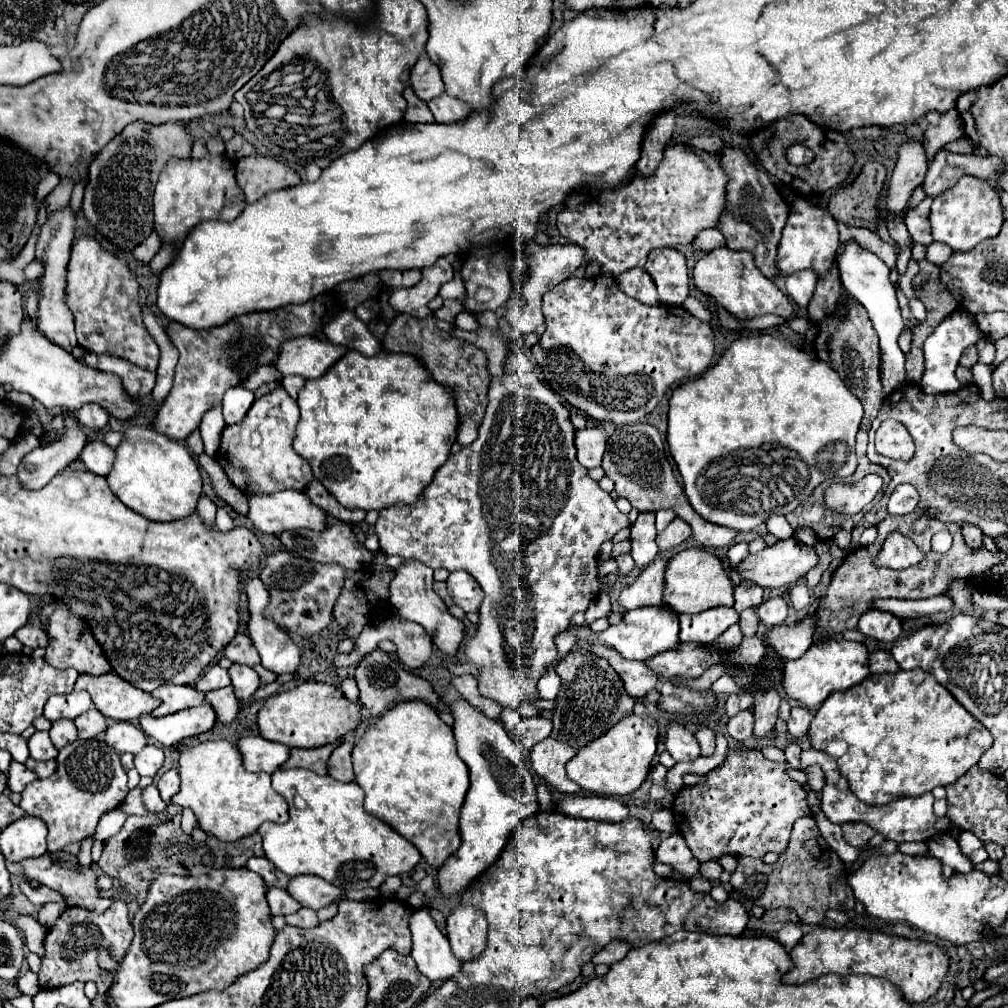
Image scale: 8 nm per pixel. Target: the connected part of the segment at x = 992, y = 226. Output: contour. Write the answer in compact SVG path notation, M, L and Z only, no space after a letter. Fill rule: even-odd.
M963 176L959 182L943 192L943 196L937 196L931 204L931 234L935 242L943 242L951 246L955 252L959 250L971 250L979 242L993 238L1003 224L1003 214L1001 214L1001 202L997 190L993 190L985 180L975 178L975 176Z

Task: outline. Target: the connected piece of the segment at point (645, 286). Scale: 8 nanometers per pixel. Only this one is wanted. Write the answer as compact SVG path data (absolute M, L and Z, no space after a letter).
M631 268L627 272L623 272L619 278L619 288L623 288L623 292L643 304L659 304L659 296L655 292L655 282L651 280L651 276L647 276L647 272L643 268Z

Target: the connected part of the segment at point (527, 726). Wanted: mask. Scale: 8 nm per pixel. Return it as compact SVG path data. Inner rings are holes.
M521 718L521 722L517 724L517 740L521 742L523 748L531 750L537 742L541 742L543 738L547 738L551 734L551 720L545 718Z

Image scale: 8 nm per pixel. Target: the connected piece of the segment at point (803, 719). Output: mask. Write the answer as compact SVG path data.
M793 706L793 708L791 708L791 716L789 716L789 720L787 720L789 734L791 734L793 738L801 738L803 734L807 734L809 724L811 724L811 718L813 718L813 714L811 714L807 708L803 708L803 706Z

